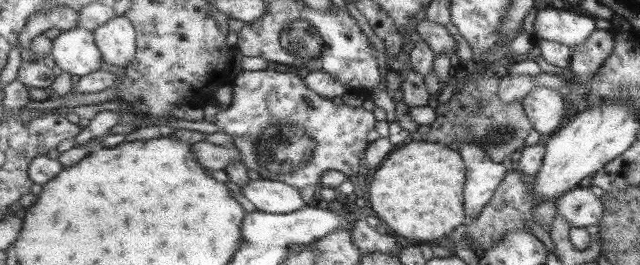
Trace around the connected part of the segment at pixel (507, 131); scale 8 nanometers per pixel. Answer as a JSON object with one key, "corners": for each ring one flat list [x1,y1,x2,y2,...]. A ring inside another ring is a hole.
{"corners":[[490,72,484,73,484,77,475,82,462,81,458,87,458,92,448,102,442,103,435,108,437,112,436,122,431,126,431,130,424,136,423,140,455,147,462,141,474,139,479,145,482,145,482,148,486,149,486,152,489,152,494,162,508,162,512,152,516,152,520,148,526,148,526,138,528,138,528,134,530,134,530,130,533,128,533,122,526,114,525,108,523,108,521,103,522,100,512,104,504,104,500,100,498,96,500,81,494,74,490,76]]}

